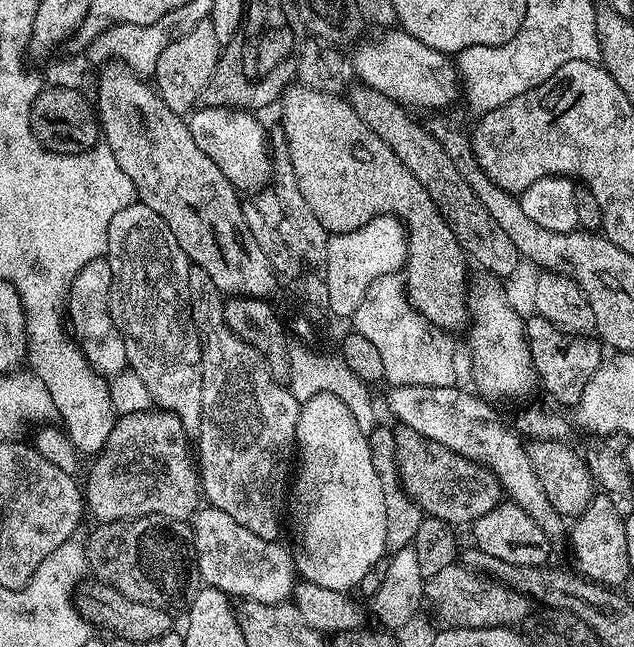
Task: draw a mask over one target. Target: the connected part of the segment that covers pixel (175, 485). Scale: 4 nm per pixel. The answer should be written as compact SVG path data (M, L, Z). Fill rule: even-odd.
M149 410L139 412L138 414L126 414L117 419L114 430L110 430L110 438L106 438L106 446L102 446L102 450L97 452L94 459L91 461L92 469L88 472L88 481L83 481L82 495L86 505L86 512L89 517L93 516L93 521L109 524L115 520L133 520L139 516L165 516L177 522L191 521L196 515L202 504L202 489L200 487L200 479L197 469L194 467L194 454L188 450L188 440L190 434L182 426L182 422L178 422L178 418L173 412L163 410Z

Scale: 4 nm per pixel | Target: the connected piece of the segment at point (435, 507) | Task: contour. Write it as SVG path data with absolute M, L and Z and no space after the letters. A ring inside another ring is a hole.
M401 427L395 438L400 487L425 516L442 518L442 522L453 526L471 526L475 520L482 518L482 514L490 514L494 506L501 504L500 483L489 468L454 454L454 450L409 428Z

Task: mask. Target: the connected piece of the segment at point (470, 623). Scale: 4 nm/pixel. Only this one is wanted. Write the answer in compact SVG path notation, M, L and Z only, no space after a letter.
M457 562L446 566L446 570L431 576L426 584L427 607L436 611L444 628L512 628L529 619L530 600L524 592L471 567L463 568L462 564Z

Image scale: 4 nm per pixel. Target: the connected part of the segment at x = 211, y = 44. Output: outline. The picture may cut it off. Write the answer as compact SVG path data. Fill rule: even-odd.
M209 20L198 22L190 34L182 34L182 38L171 40L162 50L162 58L158 58L154 87L160 93L160 100L170 106L170 110L188 114L200 104L202 90L206 90L206 82L214 74L218 66L221 45L214 35L214 26Z

